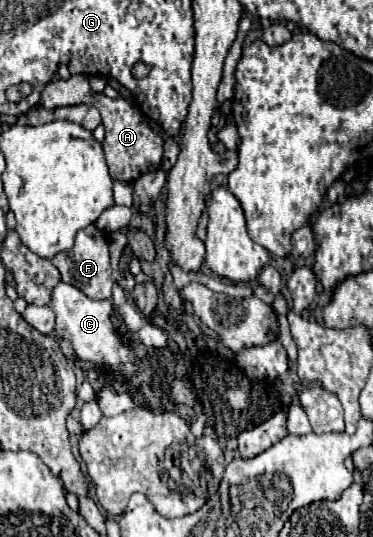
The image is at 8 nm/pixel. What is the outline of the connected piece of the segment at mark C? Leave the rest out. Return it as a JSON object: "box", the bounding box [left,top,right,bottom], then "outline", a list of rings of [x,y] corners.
{"box":[50,282,138,374],"outline":[[[58,282],[58,286],[52,290],[50,308],[56,314],[56,328],[54,332],[60,338],[70,338],[72,348],[78,358],[90,360],[94,364],[110,364],[116,366],[124,374],[134,374],[138,370],[136,356],[128,344],[120,340],[116,334],[110,314],[112,314],[112,302],[110,300],[92,300],[86,294],[82,294],[78,288]]]}

